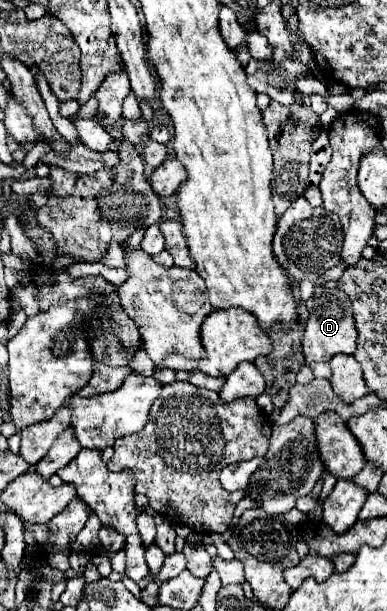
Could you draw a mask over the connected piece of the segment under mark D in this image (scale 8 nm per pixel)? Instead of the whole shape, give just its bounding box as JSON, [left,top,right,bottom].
[303,286,357,378]

